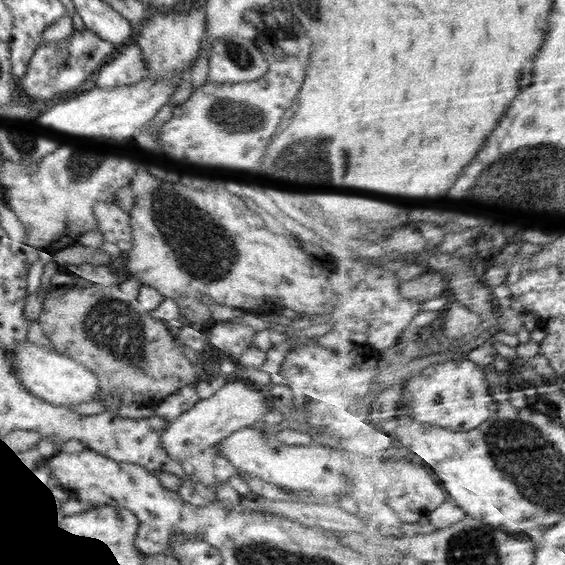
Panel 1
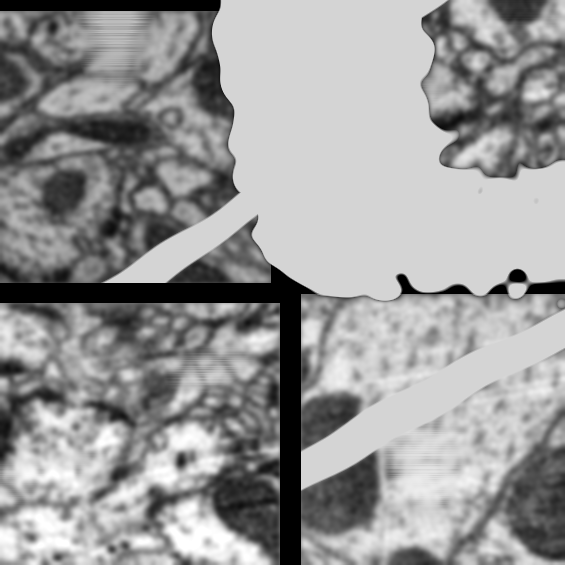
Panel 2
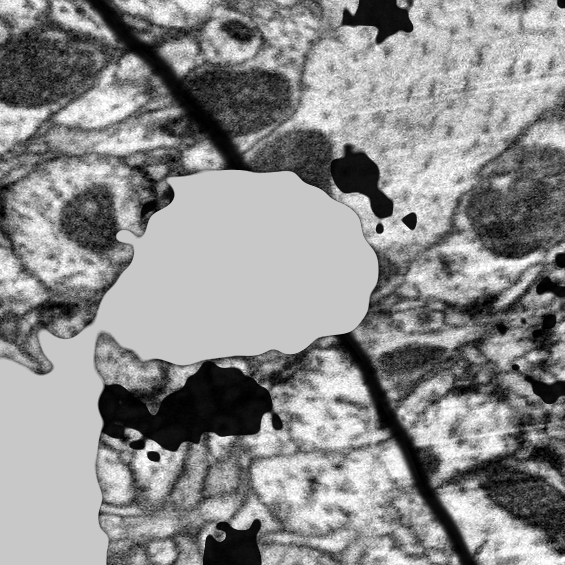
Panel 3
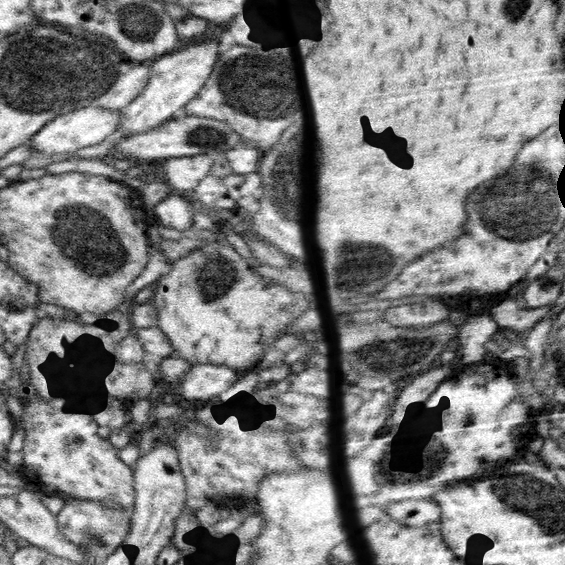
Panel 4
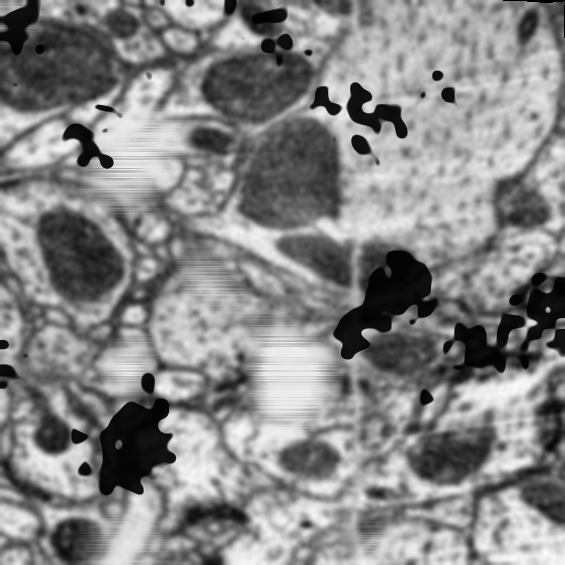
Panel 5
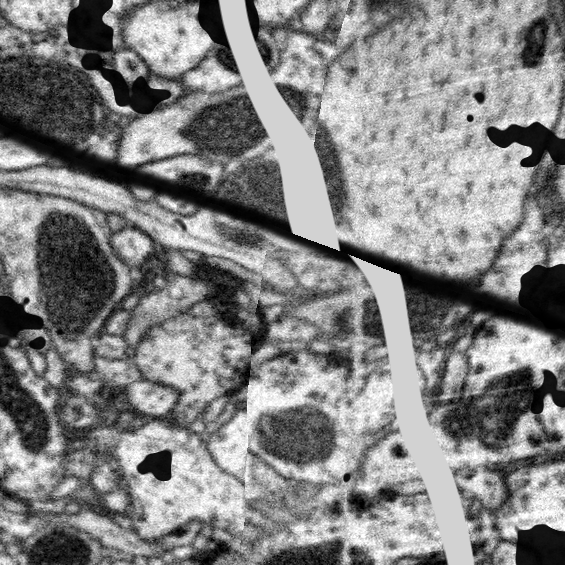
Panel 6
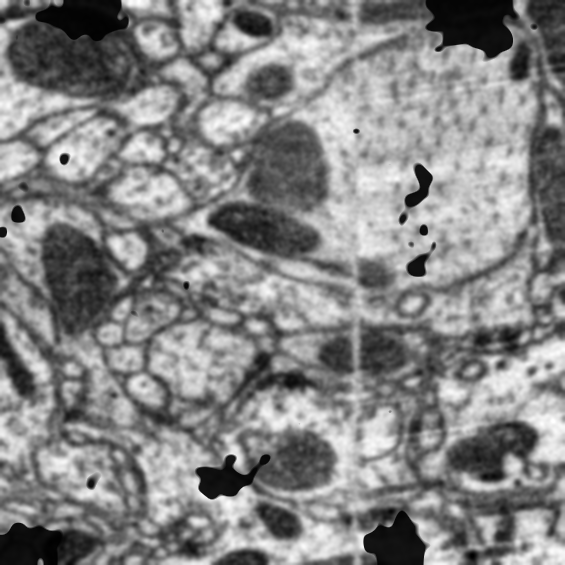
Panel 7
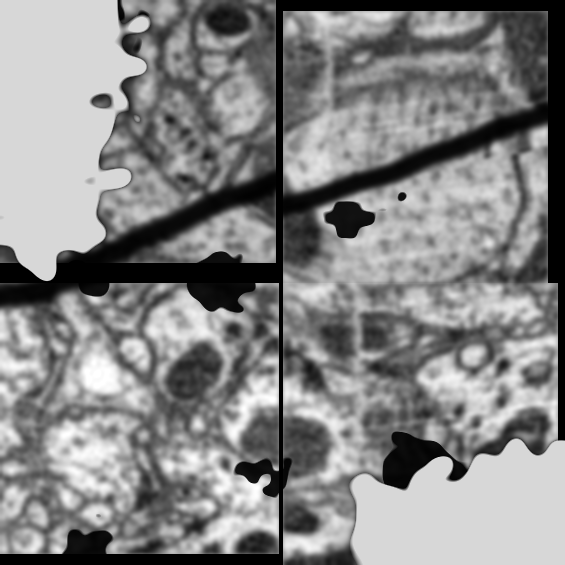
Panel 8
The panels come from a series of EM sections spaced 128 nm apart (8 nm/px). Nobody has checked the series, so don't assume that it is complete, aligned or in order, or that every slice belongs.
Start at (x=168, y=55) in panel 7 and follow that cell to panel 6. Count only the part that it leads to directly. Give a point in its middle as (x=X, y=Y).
(x=130, y=68)

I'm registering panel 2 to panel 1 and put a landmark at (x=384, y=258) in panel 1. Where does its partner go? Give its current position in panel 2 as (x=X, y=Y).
(x=118, y=315)

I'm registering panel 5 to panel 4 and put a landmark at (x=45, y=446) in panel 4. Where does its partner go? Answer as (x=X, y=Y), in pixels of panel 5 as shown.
(x=33, y=448)

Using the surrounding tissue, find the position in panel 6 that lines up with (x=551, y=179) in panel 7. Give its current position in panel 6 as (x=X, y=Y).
(x=551, y=181)

